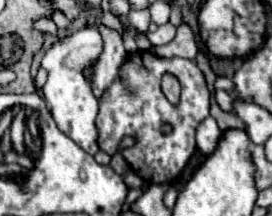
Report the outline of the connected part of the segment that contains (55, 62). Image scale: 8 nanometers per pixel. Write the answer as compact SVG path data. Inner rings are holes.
M84 26L78 32L72 32L68 38L62 38L56 44L52 44L42 58L42 68L48 70L48 82L44 84L44 98L56 126L92 156L98 152L96 144L98 130L94 124L98 114L98 100L92 94L90 80L84 78L82 70L92 62L96 62L96 58L100 56L100 46L102 46L100 34L96 34L92 26Z

